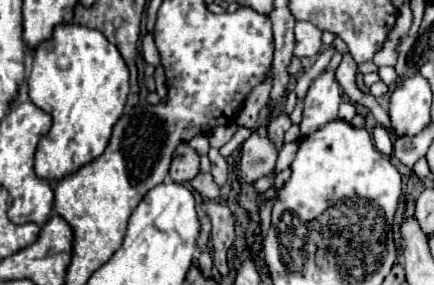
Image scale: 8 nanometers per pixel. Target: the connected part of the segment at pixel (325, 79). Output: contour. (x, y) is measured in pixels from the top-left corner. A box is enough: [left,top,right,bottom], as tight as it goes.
[304,69,342,135]

